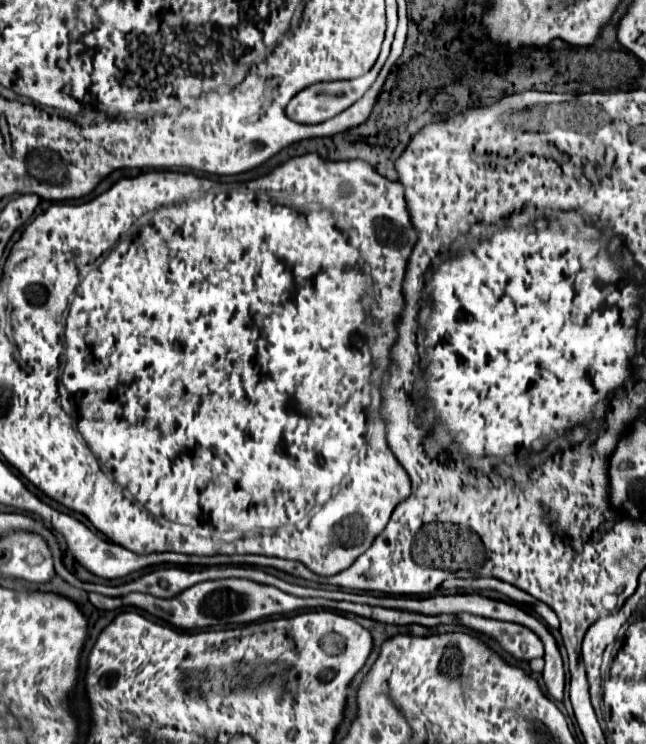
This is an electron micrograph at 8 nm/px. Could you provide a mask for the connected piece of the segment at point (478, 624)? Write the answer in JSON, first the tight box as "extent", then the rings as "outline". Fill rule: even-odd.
{"extent":[474,616,544,660],"outline":[[[474,616],[474,630],[496,638],[500,646],[518,660],[532,660],[544,656],[544,646],[540,644],[540,638],[520,624]]]}

